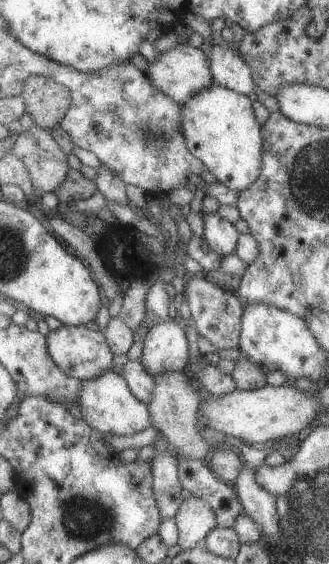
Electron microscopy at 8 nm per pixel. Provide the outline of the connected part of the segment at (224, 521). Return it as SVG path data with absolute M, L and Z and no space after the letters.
M178 458L179 476L182 487L191 492L192 495L203 497L215 511L218 523L221 527L231 527L235 524L237 516L244 510L241 499L234 484L222 481L209 467L208 461L199 459Z

